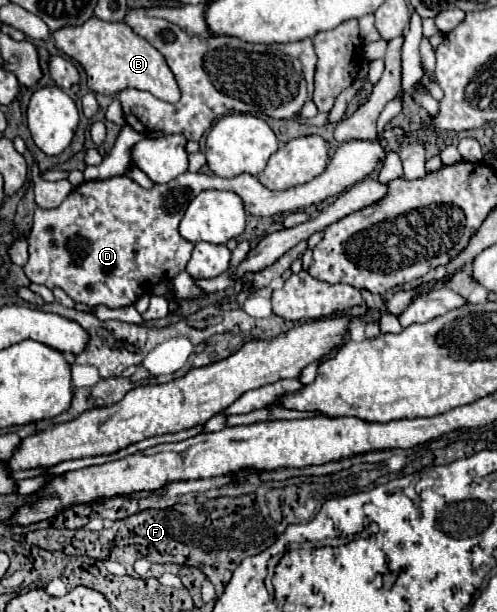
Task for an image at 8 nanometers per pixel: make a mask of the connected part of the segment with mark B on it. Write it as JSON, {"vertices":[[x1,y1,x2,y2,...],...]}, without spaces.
{"vertices":[[89,18,83,26,61,28,53,32,53,42,69,58,77,60,87,72,87,86,99,94,119,94,125,88,151,92,159,100,177,102,181,90,173,72,169,70,163,54,155,50,145,38,137,36,125,22,105,22]]}

